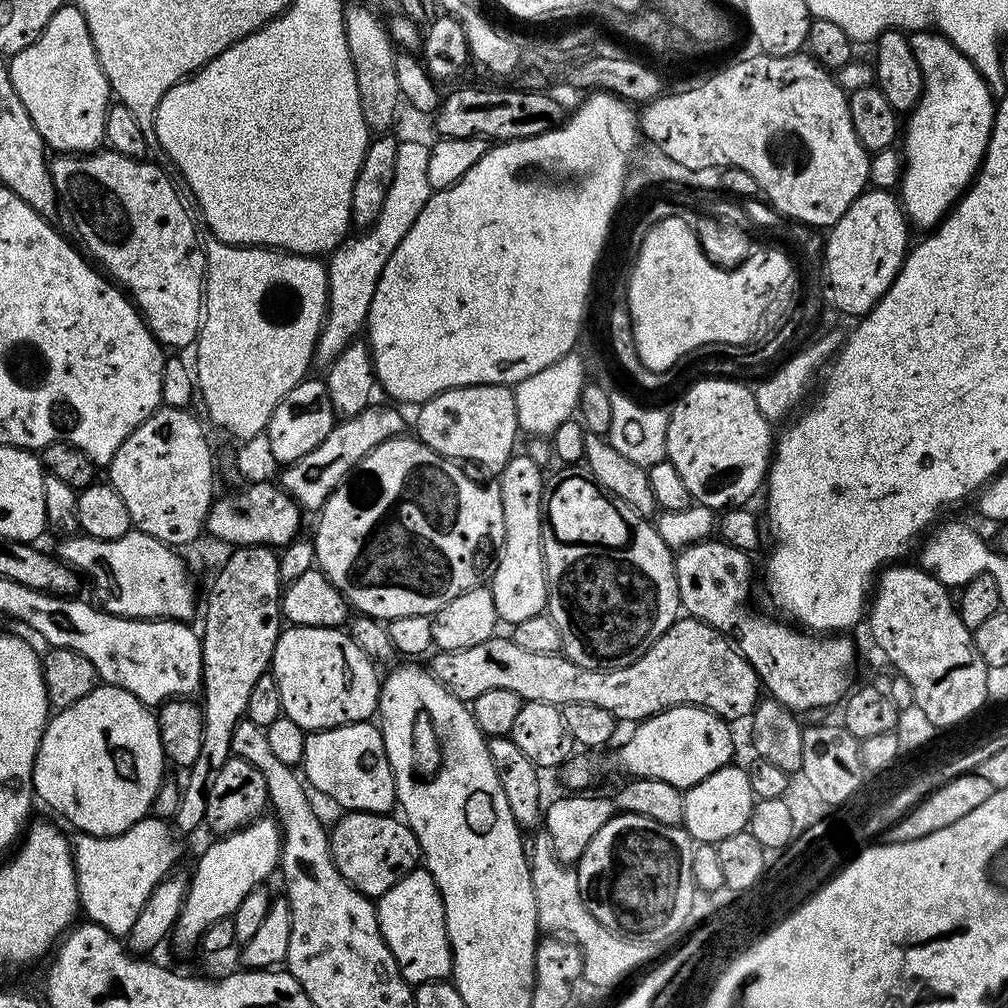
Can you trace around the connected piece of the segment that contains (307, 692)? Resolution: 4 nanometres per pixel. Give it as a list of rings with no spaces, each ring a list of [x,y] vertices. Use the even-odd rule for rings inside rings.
[[[288,626],[280,633],[277,638],[277,645],[274,646],[274,652],[271,660],[270,671],[272,677],[278,682],[278,690],[282,693],[282,706],[284,707],[284,715],[288,716],[294,722],[298,722],[298,726],[302,726],[308,732],[323,732],[325,728],[337,728],[343,724],[359,724],[368,722],[377,715],[380,706],[380,685],[381,677],[376,677],[378,671],[374,661],[359,648],[347,631],[341,630],[339,627],[323,627],[323,628],[306,628],[301,626]]]

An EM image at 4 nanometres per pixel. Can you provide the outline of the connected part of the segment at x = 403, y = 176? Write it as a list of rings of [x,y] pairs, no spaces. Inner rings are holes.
[[[400,142],[393,185],[390,186],[386,203],[378,218],[360,237],[349,236],[329,255],[326,262],[329,313],[316,344],[315,359],[319,363],[331,363],[363,331],[370,303],[377,290],[378,278],[381,277],[386,262],[392,259],[394,250],[408,236],[411,226],[414,226],[418,215],[424,212],[426,202],[434,194],[427,181],[429,150],[430,148],[419,143]]]

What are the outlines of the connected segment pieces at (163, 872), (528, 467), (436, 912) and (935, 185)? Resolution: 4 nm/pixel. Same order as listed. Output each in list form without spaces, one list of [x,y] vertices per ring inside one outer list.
[[[147,816],[120,835],[94,836],[79,833],[73,843],[73,860],[76,868],[76,884],[79,887],[81,911],[91,923],[99,924],[112,936],[127,937],[137,921],[147,898],[153,893],[158,882],[165,879],[179,863],[180,848],[172,836],[173,831],[165,825],[163,819]]]
[[[526,454],[513,455],[498,472],[504,544],[490,577],[490,587],[494,594],[494,606],[501,621],[508,626],[541,615],[548,602],[548,579],[544,573],[542,546],[542,501],[546,495],[546,483],[540,472],[543,472],[541,465],[534,463]]]
[[[417,870],[400,877],[386,894],[375,901],[376,917],[380,923],[380,933],[384,935],[386,946],[394,954],[396,965],[404,981],[410,986],[425,984],[431,980],[448,980],[452,974],[452,946],[448,942],[444,903],[440,897],[434,878],[426,870]]]
[[[935,30],[911,33],[916,46],[914,58],[918,58],[918,66],[922,70],[923,93],[919,102],[909,113],[902,132],[902,156],[906,163],[898,185],[898,199],[904,209],[904,215],[913,225],[923,230],[931,230],[952,211],[957,200],[964,195],[969,184],[980,170],[988,143],[992,137],[992,122],[996,119],[994,97],[982,74],[962,54],[962,50],[954,47],[945,36]]]

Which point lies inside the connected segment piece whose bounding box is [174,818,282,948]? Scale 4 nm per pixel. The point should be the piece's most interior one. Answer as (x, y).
(233, 866)

